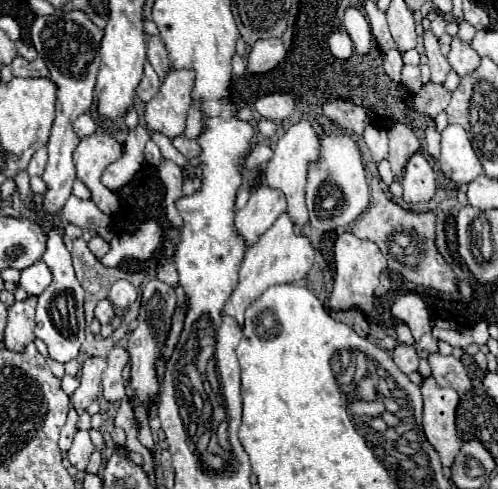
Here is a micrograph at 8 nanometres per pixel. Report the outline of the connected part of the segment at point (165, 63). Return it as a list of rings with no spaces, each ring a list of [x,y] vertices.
[[[158,35],[148,37],[148,61],[152,63],[152,67],[156,69],[158,77],[164,79],[166,73],[170,71],[170,61],[168,61],[168,53],[164,49],[164,43]]]

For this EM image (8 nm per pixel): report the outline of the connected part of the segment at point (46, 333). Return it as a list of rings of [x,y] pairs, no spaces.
[[[50,227],[46,231],[46,251],[42,255],[42,261],[48,265],[52,273],[52,283],[38,295],[38,307],[36,307],[36,337],[42,339],[48,347],[48,353],[58,363],[68,363],[78,357],[78,349],[84,341],[84,291],[80,281],[74,275],[72,267],[72,255],[64,243],[64,231],[58,227]]]

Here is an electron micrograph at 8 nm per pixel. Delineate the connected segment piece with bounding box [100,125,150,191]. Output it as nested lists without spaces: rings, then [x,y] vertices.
[[[138,125],[132,133],[128,133],[122,157],[112,165],[108,165],[106,171],[102,173],[100,181],[104,187],[118,191],[134,177],[134,173],[144,165],[144,145],[148,143],[148,139],[150,135],[142,125]]]

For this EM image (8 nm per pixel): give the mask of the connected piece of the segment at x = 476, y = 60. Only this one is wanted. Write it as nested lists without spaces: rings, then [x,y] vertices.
[[[458,35],[452,37],[452,45],[450,45],[450,53],[448,53],[448,63],[452,65],[452,69],[464,77],[468,73],[472,73],[472,69],[476,69],[476,65],[480,65],[480,55],[472,49],[470,43],[462,41]]]

